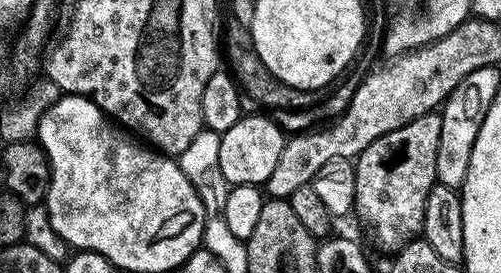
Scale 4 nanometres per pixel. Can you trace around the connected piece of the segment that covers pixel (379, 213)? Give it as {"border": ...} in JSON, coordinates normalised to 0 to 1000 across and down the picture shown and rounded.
{"border":[[[860,410],[758,498],[711,575],[711,718],[705,780],[739,839],[762,916],[792,923],[840,861],[854,703],[874,663],[870,542],[878,542],[882,421]]]}

